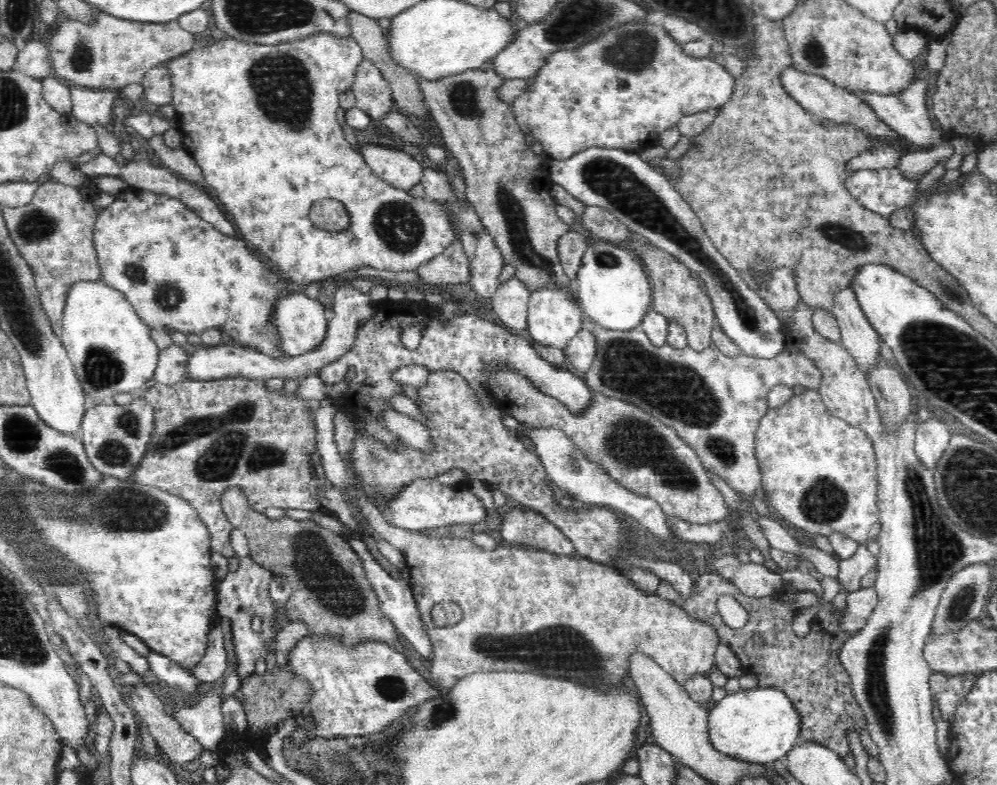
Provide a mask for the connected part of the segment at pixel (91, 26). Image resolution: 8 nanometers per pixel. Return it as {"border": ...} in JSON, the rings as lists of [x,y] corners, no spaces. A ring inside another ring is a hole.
{"border":[[[96,10],[92,21],[68,19],[60,23],[50,39],[49,56],[54,74],[70,87],[122,89],[132,82],[141,82],[154,66],[190,52],[195,38],[177,20],[138,23]]]}

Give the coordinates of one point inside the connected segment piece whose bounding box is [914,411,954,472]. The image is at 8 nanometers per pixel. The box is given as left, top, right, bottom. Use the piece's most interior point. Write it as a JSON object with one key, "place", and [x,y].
{"place":[932,438]}

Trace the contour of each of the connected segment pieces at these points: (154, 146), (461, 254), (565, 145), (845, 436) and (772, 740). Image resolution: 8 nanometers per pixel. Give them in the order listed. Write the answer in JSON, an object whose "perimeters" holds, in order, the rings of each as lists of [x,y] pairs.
{"perimeters":[[[[164,138],[149,139],[150,152],[158,154],[159,158],[165,164],[165,169],[174,170],[174,172],[185,173],[187,179],[197,183],[204,183],[203,173],[196,166],[196,162],[182,150],[174,150],[164,143]]],[[[454,239],[441,255],[419,266],[414,271],[420,276],[417,281],[421,280],[427,284],[460,284],[470,280],[470,261],[468,261],[462,241]]],[[[646,21],[646,24],[626,24],[626,28],[609,29],[610,32],[602,31],[598,40],[586,44],[586,48],[554,52],[554,56],[546,60],[546,68],[537,72],[538,76],[529,78],[533,83],[529,84],[528,91],[511,103],[521,131],[538,140],[549,159],[566,160],[576,152],[596,146],[635,153],[658,146],[654,144],[654,134],[674,127],[682,116],[709,108],[715,111],[733,99],[736,80],[732,73],[710,56],[693,57],[684,53],[682,44],[672,39],[663,26]]],[[[806,389],[790,397],[782,406],[766,411],[758,425],[756,442],[764,496],[782,518],[810,537],[838,532],[859,544],[868,541],[872,524],[879,520],[878,481],[873,443],[860,428],[834,416],[826,408],[818,391]]],[[[756,687],[745,691],[727,693],[718,702],[708,704],[707,713],[707,738],[714,750],[730,755],[732,759],[738,759],[746,763],[772,764],[775,760],[786,758],[794,745],[801,742],[800,738],[800,714],[792,705],[786,693],[774,687]]]]}

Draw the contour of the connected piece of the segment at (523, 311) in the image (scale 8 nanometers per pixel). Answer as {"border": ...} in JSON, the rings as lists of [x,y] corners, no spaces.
{"border":[[[515,276],[506,282],[500,283],[494,297],[488,302],[489,310],[497,323],[509,329],[525,333],[528,326],[528,306],[531,290]]]}

